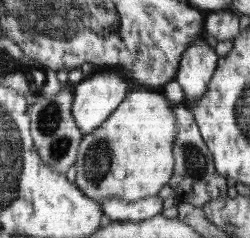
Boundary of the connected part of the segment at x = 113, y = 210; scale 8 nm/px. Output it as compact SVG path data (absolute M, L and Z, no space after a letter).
M160 195L149 196L137 201L120 200L114 196L104 200L98 200L104 209L104 218L109 222L134 221L138 222L152 218L162 213L164 202Z

